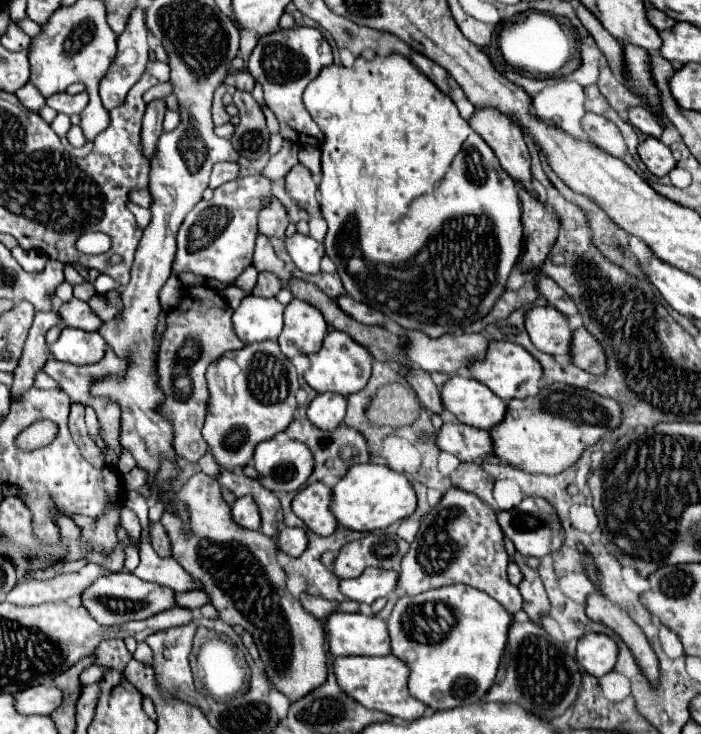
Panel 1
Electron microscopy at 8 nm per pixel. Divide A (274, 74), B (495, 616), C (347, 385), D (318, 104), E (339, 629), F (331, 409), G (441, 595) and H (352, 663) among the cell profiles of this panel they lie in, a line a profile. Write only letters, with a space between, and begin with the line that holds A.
A
B G
C
D
E
F
H

